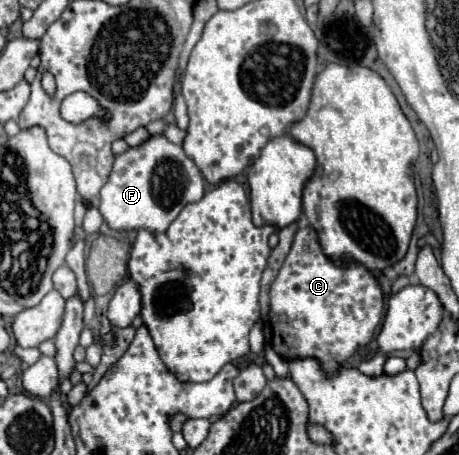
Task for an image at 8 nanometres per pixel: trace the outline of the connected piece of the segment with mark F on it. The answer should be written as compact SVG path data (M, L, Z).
M150 136L144 144L130 148L114 160L112 174L100 190L100 214L112 230L150 230L164 232L182 208L204 196L204 178L198 166L184 154L182 146L172 144L166 136Z

